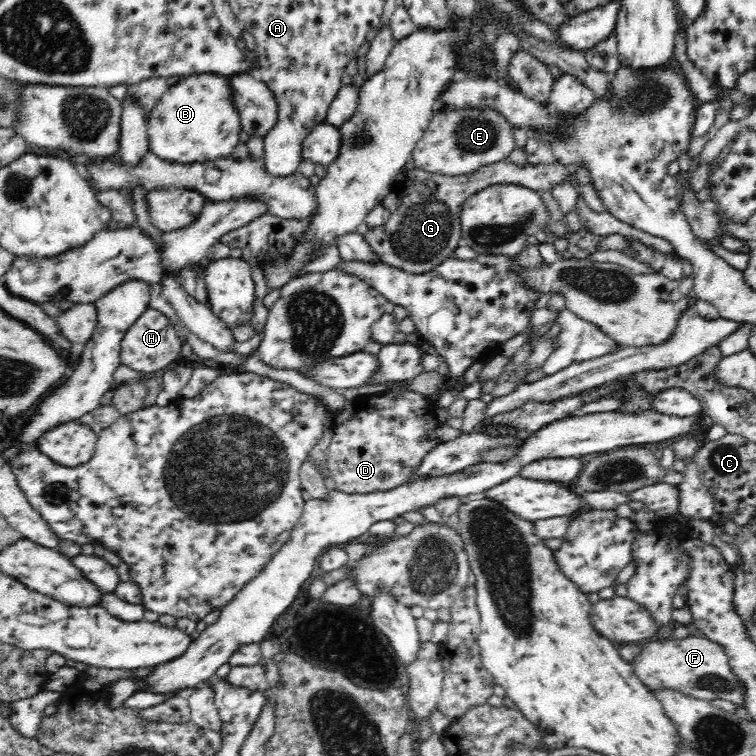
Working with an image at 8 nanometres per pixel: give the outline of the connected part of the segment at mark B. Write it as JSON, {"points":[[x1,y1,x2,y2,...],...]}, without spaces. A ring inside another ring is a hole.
{"points":[[215,73,184,77,149,110,146,126,149,152,170,163,192,164,231,157,242,128,233,105,230,78]]}

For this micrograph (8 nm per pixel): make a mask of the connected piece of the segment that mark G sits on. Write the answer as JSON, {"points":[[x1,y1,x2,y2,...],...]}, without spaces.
{"points":[[506,159,460,176,426,172,415,166,396,176,389,193,381,202,391,208,390,219,362,235,385,264,401,268,404,272,430,272,442,261,454,256,454,250,461,244,460,214,463,204,472,195,493,184,504,183,519,184,537,191,550,190,568,180,571,173,574,173,573,169,558,160,550,164,526,163,520,166]]}

